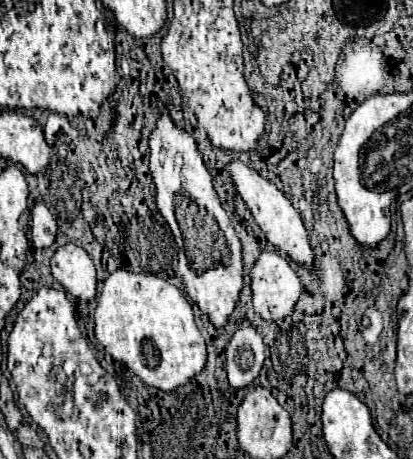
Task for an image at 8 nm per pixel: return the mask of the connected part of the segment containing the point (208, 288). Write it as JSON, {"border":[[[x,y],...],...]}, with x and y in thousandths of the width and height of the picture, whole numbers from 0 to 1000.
{"border":[[[412,242],[392,246],[363,298],[363,377],[378,403],[378,447],[416,499],[436,538],[431,590],[441,599],[455,647],[504,686],[518,712],[538,712],[571,669],[586,630],[586,560],[581,521],[538,455],[513,407],[513,386],[494,364],[470,298],[431,277]]]}

